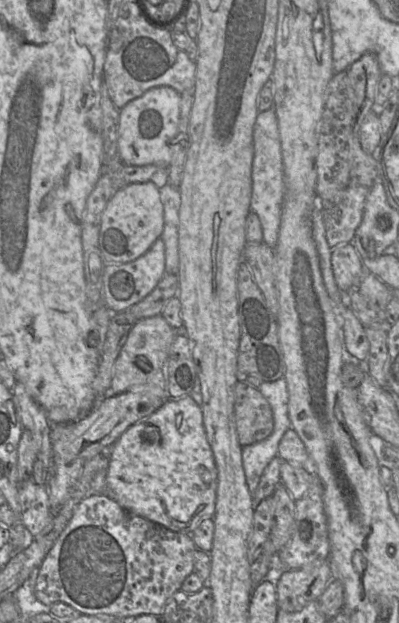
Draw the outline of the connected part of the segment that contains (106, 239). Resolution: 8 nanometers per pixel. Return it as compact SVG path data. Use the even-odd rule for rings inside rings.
M153 182L131 183L116 189L102 214L99 247L107 264L132 262L146 253L161 238L164 206L161 191Z

